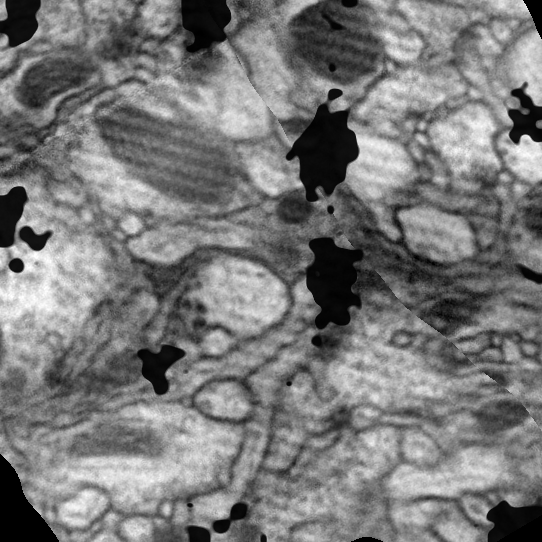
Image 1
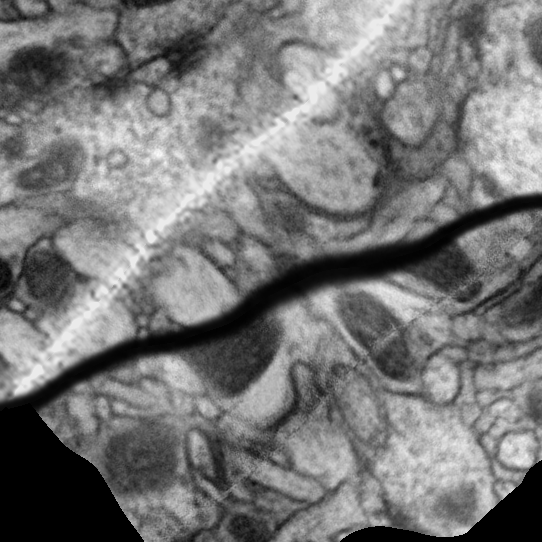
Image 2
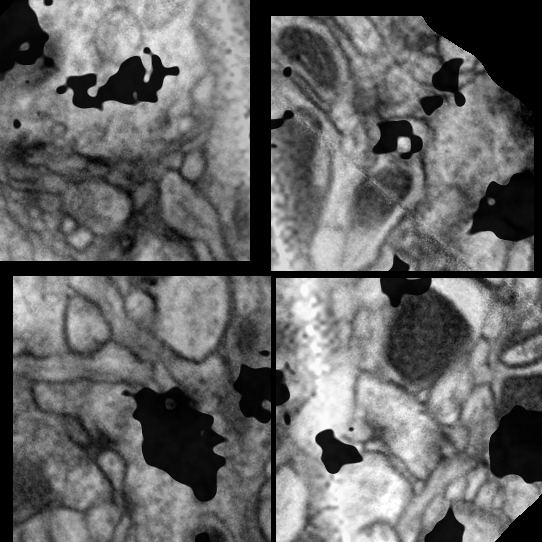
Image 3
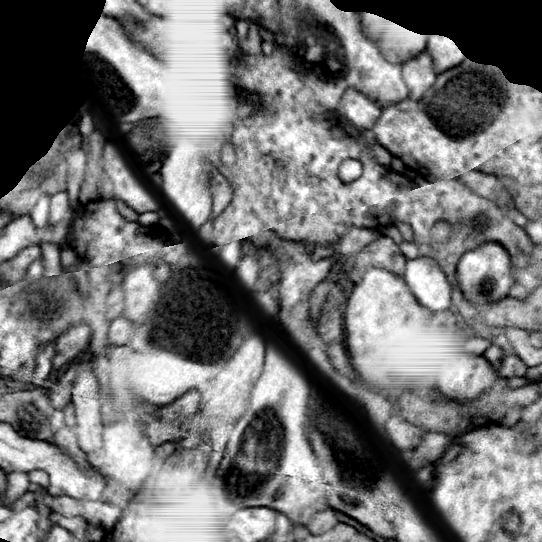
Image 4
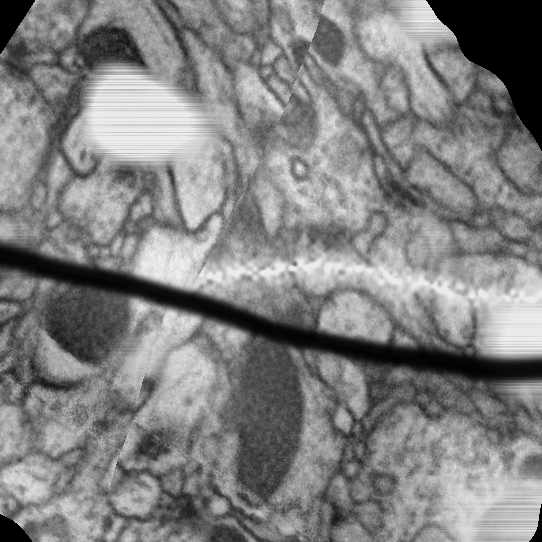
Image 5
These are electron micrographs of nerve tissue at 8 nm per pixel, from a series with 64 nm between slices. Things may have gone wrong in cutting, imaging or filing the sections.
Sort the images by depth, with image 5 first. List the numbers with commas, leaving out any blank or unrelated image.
5, 1, 3, 2, 4

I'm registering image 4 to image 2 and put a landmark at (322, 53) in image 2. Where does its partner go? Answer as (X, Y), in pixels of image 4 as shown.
(506, 277)

